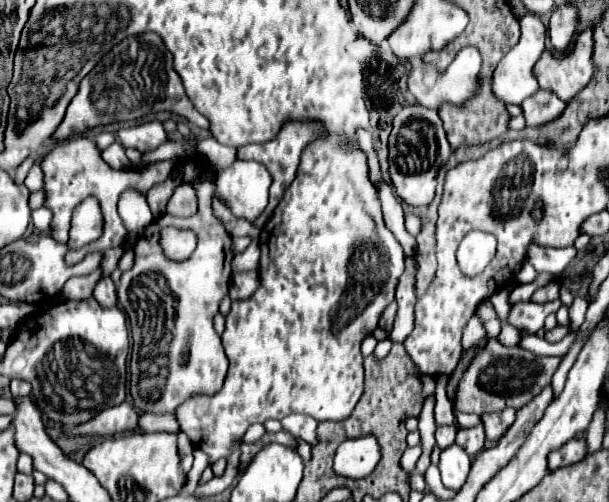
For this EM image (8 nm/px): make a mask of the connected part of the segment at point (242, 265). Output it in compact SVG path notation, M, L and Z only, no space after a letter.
M252 241L244 253L232 259L232 273L246 273L258 269L258 245Z

